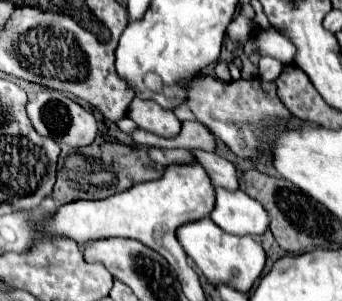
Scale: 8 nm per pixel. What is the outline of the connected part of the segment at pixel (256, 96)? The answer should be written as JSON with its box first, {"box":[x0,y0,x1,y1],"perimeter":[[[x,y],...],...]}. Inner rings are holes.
{"box":[187,76,291,158],"perimeter":[[[199,76],[189,82],[189,98],[187,106],[197,116],[197,120],[207,126],[217,138],[221,138],[237,156],[257,158],[259,144],[257,134],[261,130],[263,120],[275,118],[291,118],[291,112],[277,98],[275,82],[265,80],[237,80],[237,82],[221,82],[211,76]]]}

